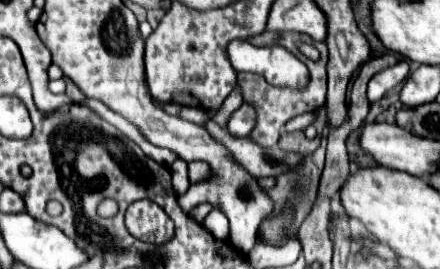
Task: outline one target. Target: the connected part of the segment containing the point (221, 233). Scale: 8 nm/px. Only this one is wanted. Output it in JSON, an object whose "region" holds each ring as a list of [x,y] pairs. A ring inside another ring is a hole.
{"region":[[[212,209],[202,223],[216,239],[228,239],[228,219],[218,209]]]}

